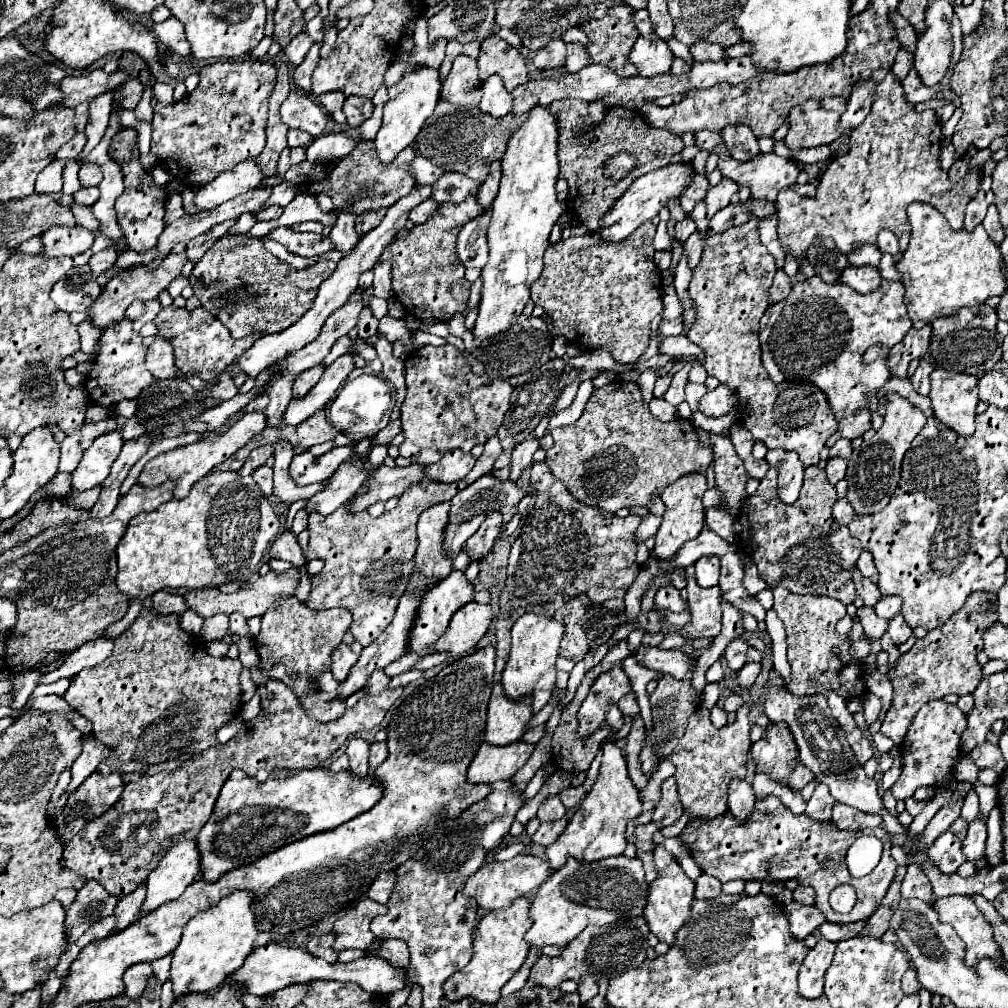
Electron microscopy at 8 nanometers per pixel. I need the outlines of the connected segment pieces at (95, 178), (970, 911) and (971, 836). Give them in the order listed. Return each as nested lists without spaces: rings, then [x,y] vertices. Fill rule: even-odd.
[[[93,163],[81,165],[81,169],[79,169],[79,181],[85,187],[99,185],[99,181],[101,181],[101,167],[99,165],[93,165]]]
[[[963,895],[941,897],[933,903],[933,909],[941,917],[941,921],[949,923],[965,943],[967,949],[965,961],[969,961],[969,965],[975,965],[983,957],[991,957],[997,965],[1001,965],[999,963],[1001,949],[993,939],[993,929],[983,919],[971,897]]]
[[[979,813],[979,817],[969,823],[969,833],[967,833],[967,839],[963,841],[963,853],[969,861],[973,861],[977,865],[977,869],[987,865],[985,839],[987,839],[987,827],[985,827],[983,815]]]

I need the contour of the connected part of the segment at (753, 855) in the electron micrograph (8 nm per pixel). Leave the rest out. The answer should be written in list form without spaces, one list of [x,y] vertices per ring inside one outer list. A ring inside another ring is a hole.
[[[763,797],[755,801],[755,811],[747,821],[737,821],[733,813],[727,811],[725,817],[715,817],[713,821],[693,821],[693,825],[685,825],[683,833],[679,835],[681,845],[689,851],[693,861],[701,867],[705,875],[717,877],[721,883],[731,879],[741,881],[789,881],[797,879],[799,885],[809,885],[817,893],[815,907],[825,913],[829,923],[853,923],[869,919],[875,909],[879,907],[881,899],[885,897],[897,863],[893,861],[889,849],[891,841],[889,835],[881,829],[865,829],[865,831],[843,831],[837,829],[831,821],[813,821],[805,813],[795,815],[775,797]],[[861,835],[875,835],[883,841],[883,857],[879,865],[861,879],[855,879],[847,871],[845,853],[855,839]],[[849,883],[857,891],[857,903],[849,913],[835,913],[829,907],[829,893],[841,885]]]

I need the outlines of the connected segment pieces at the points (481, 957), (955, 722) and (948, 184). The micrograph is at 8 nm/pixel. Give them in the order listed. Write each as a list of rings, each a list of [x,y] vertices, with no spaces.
[[[519,897],[511,907],[497,909],[487,913],[479,925],[473,939],[473,959],[467,963],[465,969],[453,973],[445,985],[443,993],[449,1001],[459,1001],[463,997],[473,997],[479,1003],[495,1003],[499,999],[499,989],[521,969],[527,959],[529,943],[523,939],[525,931],[531,927],[529,921],[529,901]]]
[[[929,701],[913,717],[907,735],[901,743],[901,757],[903,767],[901,775],[895,785],[889,789],[895,799],[905,801],[913,797],[915,789],[929,785],[929,787],[943,787],[953,779],[953,763],[959,755],[959,735],[965,729],[965,713],[957,705],[949,705],[943,701]]]
[[[887,73],[877,85],[869,117],[851,131],[849,151],[831,159],[821,175],[815,197],[803,199],[795,191],[781,191],[777,195],[777,235],[785,255],[801,265],[807,259],[807,249],[813,245],[813,239],[825,237],[831,237],[837,249],[849,255],[861,245],[875,245],[881,229],[893,231],[899,237],[901,251],[905,251],[909,243],[905,209],[913,201],[931,203],[953,229],[961,229],[965,205],[977,193],[981,173],[969,171],[957,183],[949,179],[947,171],[939,165],[941,129],[937,127],[941,125],[935,119],[935,111],[917,113],[905,101],[901,83],[893,73]]]

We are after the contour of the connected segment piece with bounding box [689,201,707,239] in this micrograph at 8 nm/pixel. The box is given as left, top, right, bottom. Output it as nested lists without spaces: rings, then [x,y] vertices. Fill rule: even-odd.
[[[699,201],[693,207],[693,213],[689,213],[689,217],[693,217],[693,221],[697,223],[697,231],[701,231],[703,239],[707,237],[707,215],[705,215],[705,201]]]

